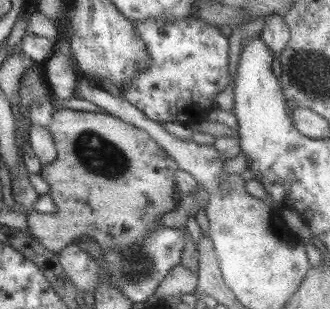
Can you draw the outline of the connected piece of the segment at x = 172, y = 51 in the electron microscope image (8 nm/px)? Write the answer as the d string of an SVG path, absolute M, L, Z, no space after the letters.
M192 16L176 22L154 19L134 23L148 47L151 64L147 64L130 82L123 84L122 98L156 122L178 122L196 127L206 119L207 112L217 106L213 100L228 84L228 38L218 26Z

